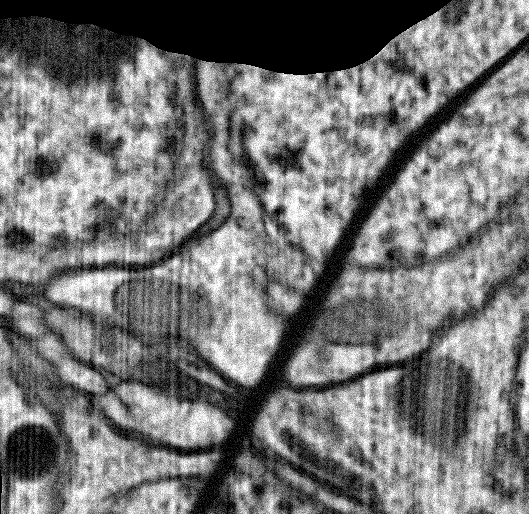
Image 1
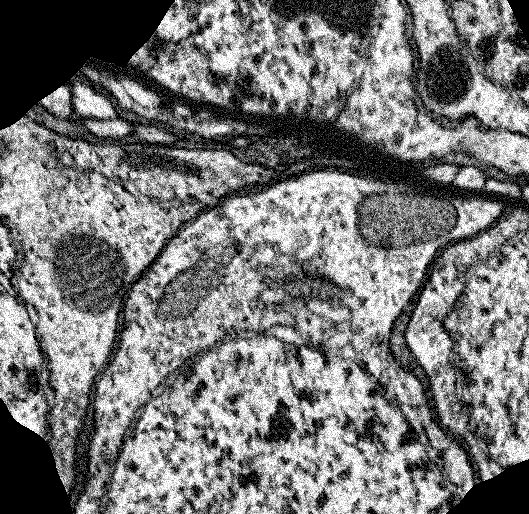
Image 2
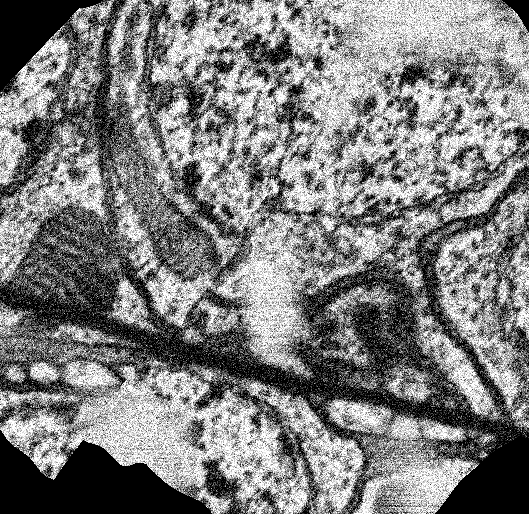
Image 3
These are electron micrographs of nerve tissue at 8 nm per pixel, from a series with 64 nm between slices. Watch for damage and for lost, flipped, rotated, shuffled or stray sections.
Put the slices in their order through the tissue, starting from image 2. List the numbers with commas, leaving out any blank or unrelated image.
2, 1, 3

